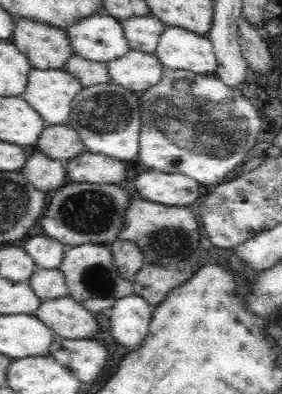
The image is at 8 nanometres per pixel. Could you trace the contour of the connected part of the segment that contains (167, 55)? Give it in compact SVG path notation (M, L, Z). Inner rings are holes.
M166 26L154 54L166 68L173 70L190 70L197 74L217 70L217 57L210 38L190 30Z

